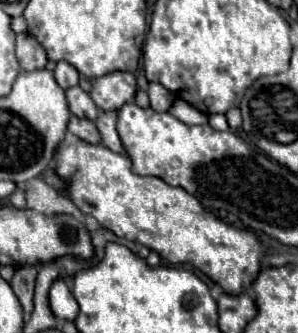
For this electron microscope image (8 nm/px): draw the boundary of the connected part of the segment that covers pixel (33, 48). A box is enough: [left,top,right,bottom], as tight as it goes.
[17,34,47,70]

